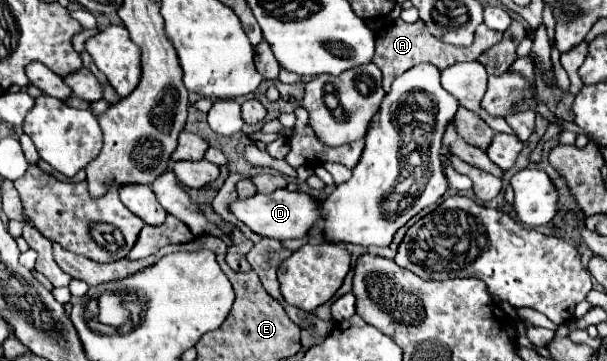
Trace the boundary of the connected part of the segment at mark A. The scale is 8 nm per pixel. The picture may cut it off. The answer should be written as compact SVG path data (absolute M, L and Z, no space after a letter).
M396 19L394 23L390 23L386 29L382 29L376 35L376 57L374 57L374 63L382 71L382 85L388 91L392 81L396 79L396 75L402 75L404 71L408 71L410 67L414 67L418 63L432 63L432 65L436 65L442 71L442 69L446 69L446 67L450 67L450 65L454 65L458 61L474 61L474 59L478 59L480 53L484 53L486 49L496 45L500 39L502 39L500 31L488 29L484 23L480 23L476 33L474 33L474 45L464 49L464 47L448 45L448 43L438 41L436 37L428 35L428 27L424 25L424 21L406 23L402 19Z

